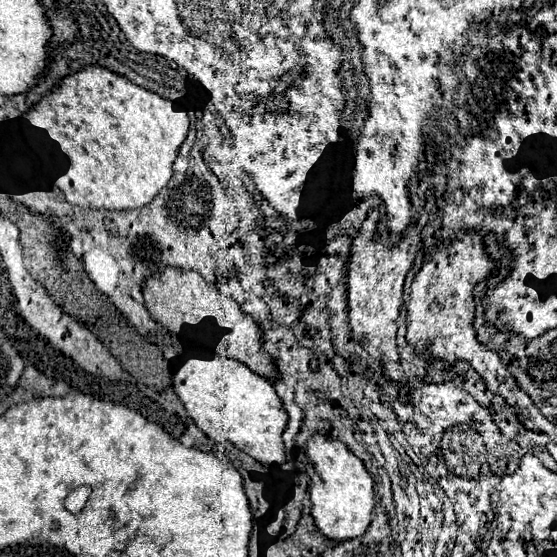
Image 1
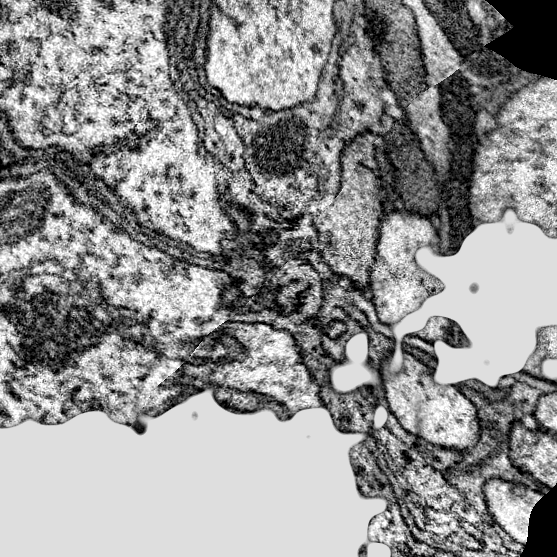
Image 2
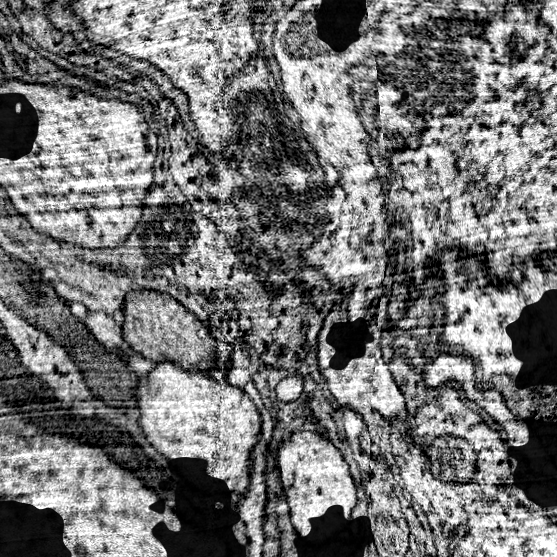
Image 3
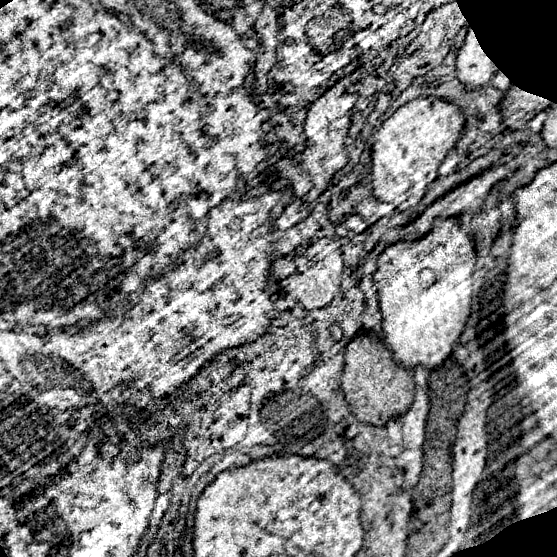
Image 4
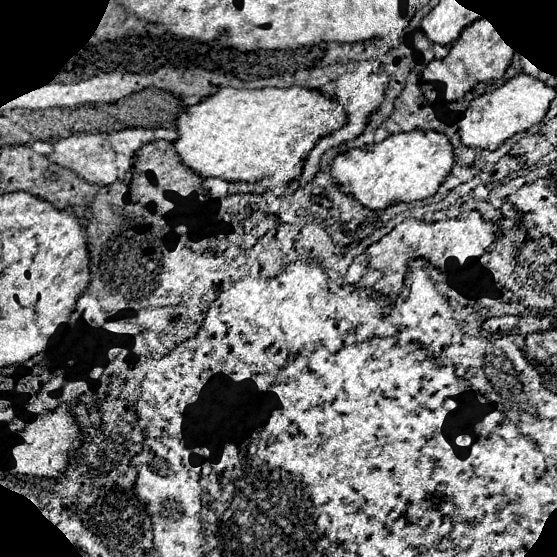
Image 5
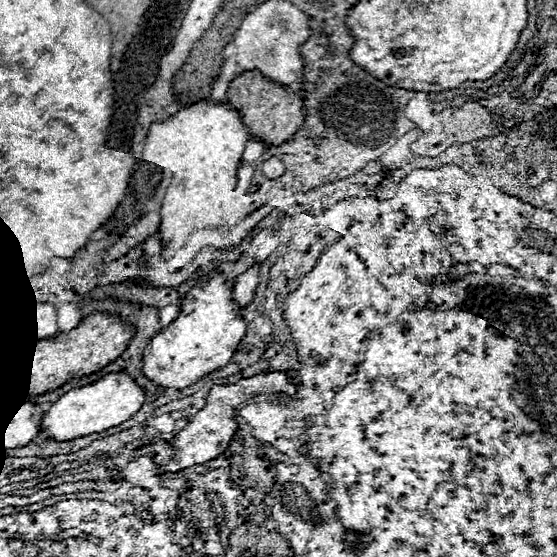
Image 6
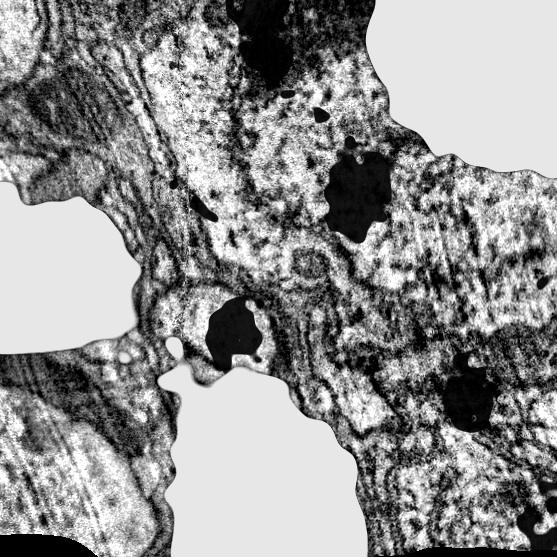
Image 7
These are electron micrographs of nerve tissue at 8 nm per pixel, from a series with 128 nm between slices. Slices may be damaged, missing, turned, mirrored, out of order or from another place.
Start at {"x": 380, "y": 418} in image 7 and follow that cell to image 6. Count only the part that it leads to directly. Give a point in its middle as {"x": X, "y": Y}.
{"x": 207, "y": 436}

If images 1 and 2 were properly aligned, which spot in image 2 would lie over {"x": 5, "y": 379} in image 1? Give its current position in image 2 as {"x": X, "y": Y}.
{"x": 497, "y": 84}

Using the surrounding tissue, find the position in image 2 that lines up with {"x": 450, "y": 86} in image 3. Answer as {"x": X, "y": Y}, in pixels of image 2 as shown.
{"x": 37, "y": 324}

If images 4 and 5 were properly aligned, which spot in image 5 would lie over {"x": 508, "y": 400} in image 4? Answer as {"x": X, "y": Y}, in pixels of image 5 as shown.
{"x": 162, "y": 46}

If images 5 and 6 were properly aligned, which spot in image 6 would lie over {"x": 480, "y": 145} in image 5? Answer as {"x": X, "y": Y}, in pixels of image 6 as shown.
{"x": 116, "y": 411}

